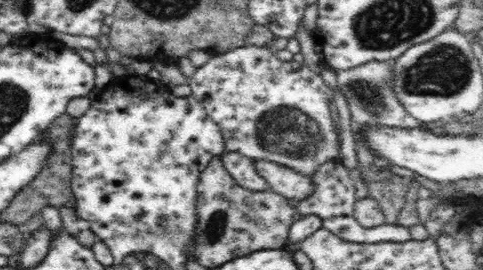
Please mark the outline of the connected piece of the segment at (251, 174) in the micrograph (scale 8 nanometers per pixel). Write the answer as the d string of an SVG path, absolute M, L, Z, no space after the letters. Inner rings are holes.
M226 150L221 154L221 161L223 161L226 172L237 182L238 186L243 186L243 189L255 190L256 193L259 190L270 189L265 178L262 178L255 169L252 159Z

